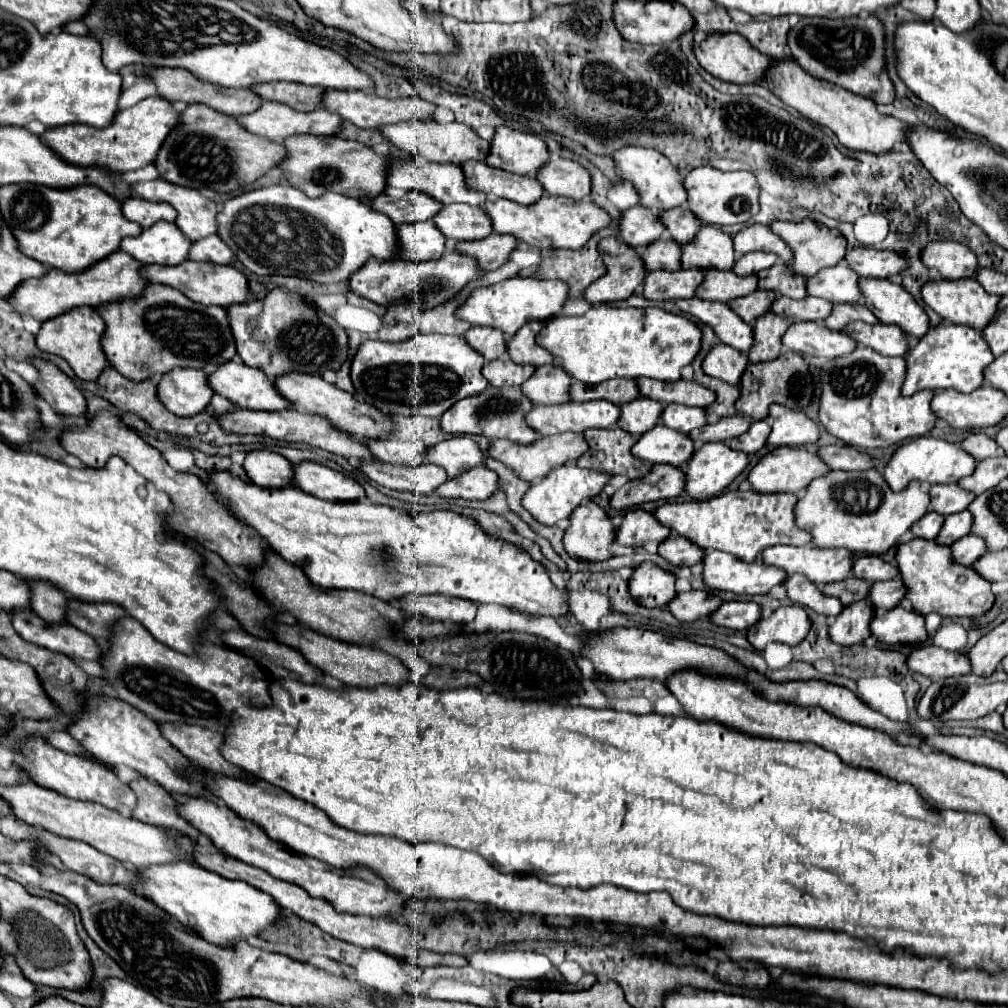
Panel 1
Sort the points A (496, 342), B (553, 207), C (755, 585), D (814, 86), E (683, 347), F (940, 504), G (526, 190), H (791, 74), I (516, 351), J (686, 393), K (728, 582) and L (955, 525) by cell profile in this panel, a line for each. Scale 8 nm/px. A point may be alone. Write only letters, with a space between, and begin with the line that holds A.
A
B
C K
D H
E
F
G
I
J
L

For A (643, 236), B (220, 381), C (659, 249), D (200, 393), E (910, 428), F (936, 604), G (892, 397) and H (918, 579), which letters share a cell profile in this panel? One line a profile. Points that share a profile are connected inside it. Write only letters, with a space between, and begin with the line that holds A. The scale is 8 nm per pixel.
A
B
C
D
E G
F H

